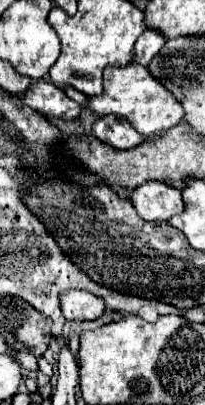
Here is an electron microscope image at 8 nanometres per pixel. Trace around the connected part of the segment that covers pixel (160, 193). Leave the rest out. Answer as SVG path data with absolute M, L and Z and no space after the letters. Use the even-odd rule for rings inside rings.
M147 181L131 191L131 203L145 221L167 221L183 211L181 191L159 181Z

